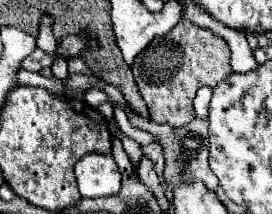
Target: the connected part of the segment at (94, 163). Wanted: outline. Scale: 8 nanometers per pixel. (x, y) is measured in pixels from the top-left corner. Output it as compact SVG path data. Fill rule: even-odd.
M85 154L75 164L75 178L83 198L113 196L121 190L121 172L109 154Z

